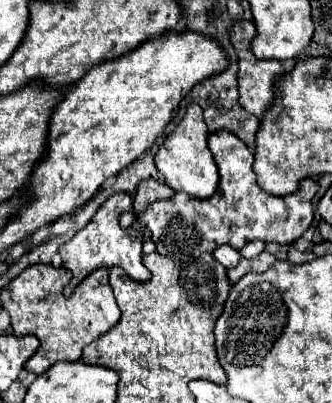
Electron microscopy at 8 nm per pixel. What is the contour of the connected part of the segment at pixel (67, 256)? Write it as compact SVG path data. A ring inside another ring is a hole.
M114 194L110 196L100 208L98 212L92 216L92 220L88 222L86 228L82 228L80 232L76 232L76 236L72 240L68 240L66 244L60 246L60 256L62 256L62 266L68 268L74 278L72 282L66 286L64 294L70 296L72 290L96 268L104 266L104 268L112 268L112 266L120 266L132 280L148 280L150 278L150 270L142 264L142 234L136 232L136 230L124 230L120 228L118 224L118 216L124 212L124 210L132 210L132 202L126 202L126 200L132 200L130 194Z

